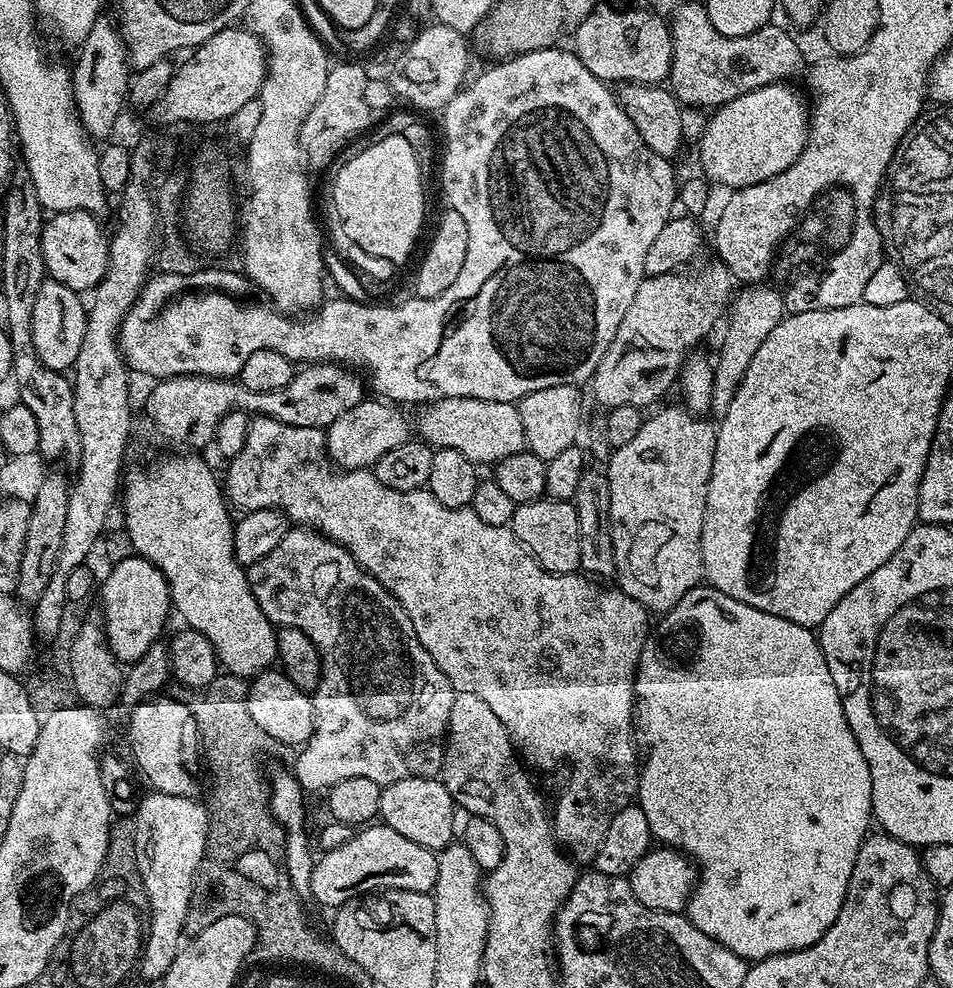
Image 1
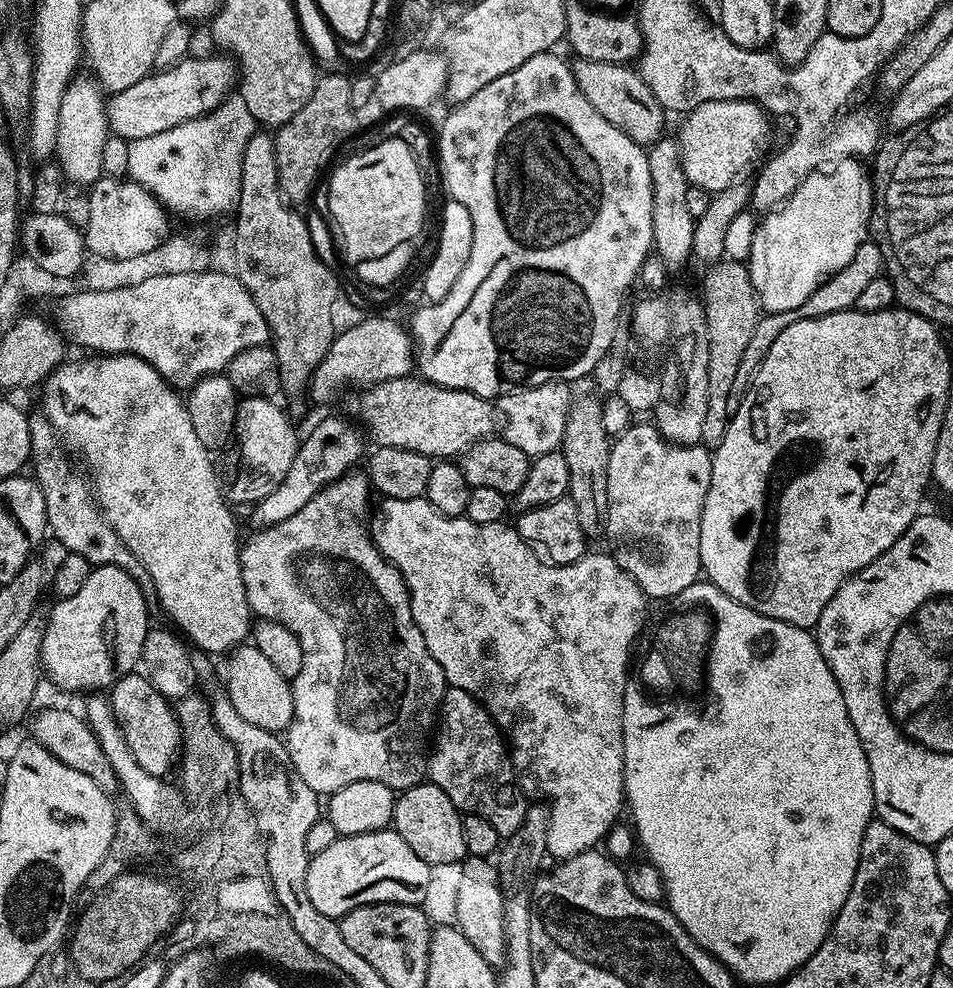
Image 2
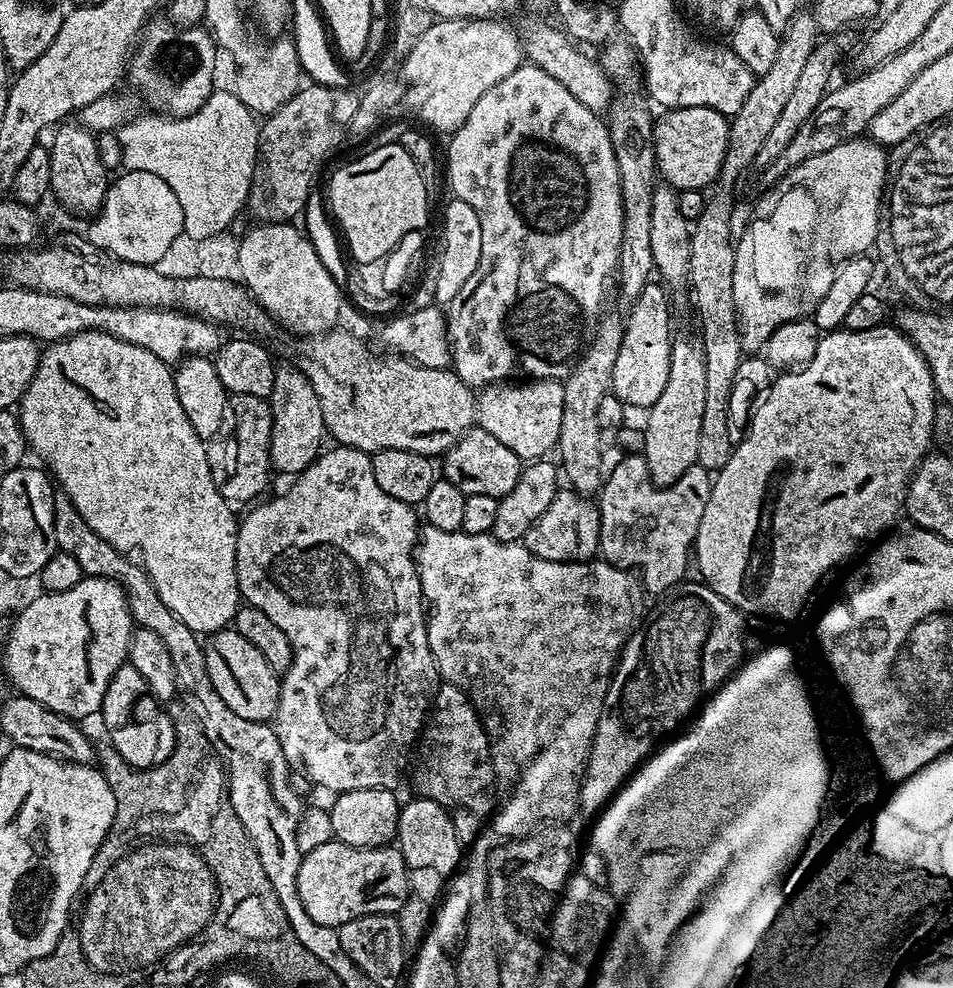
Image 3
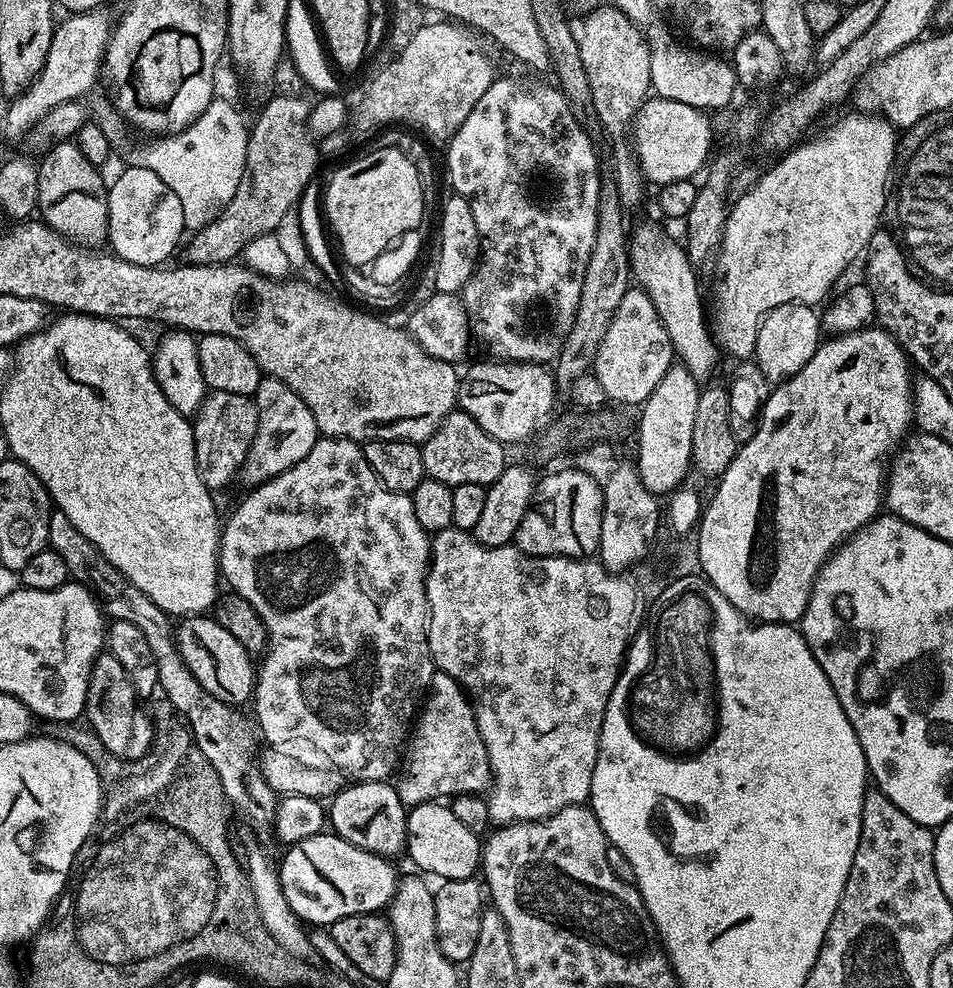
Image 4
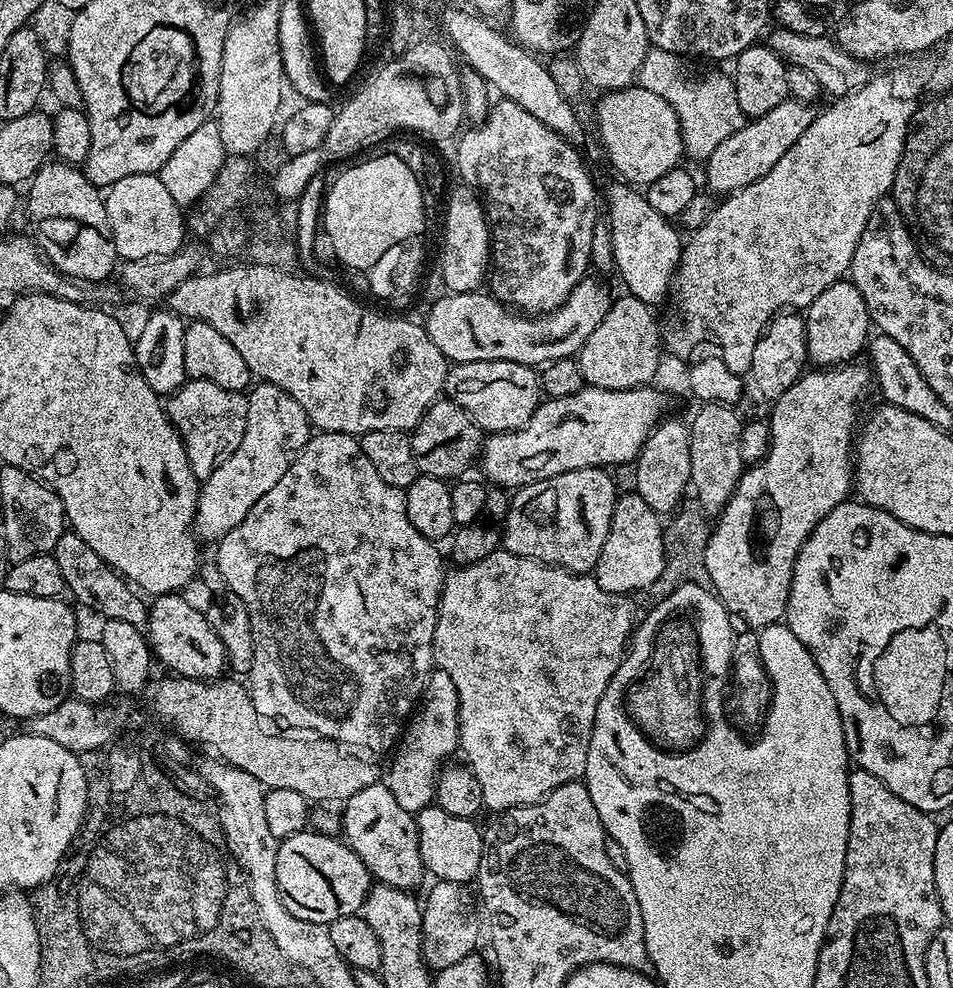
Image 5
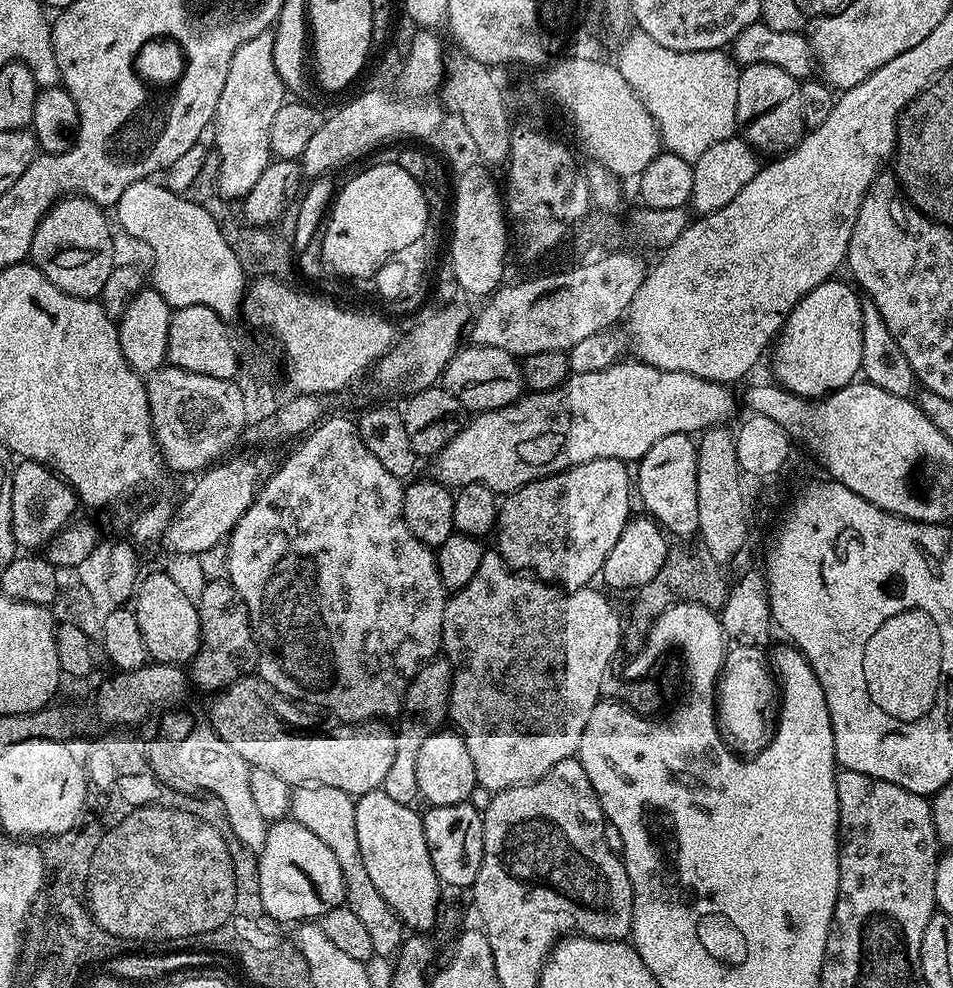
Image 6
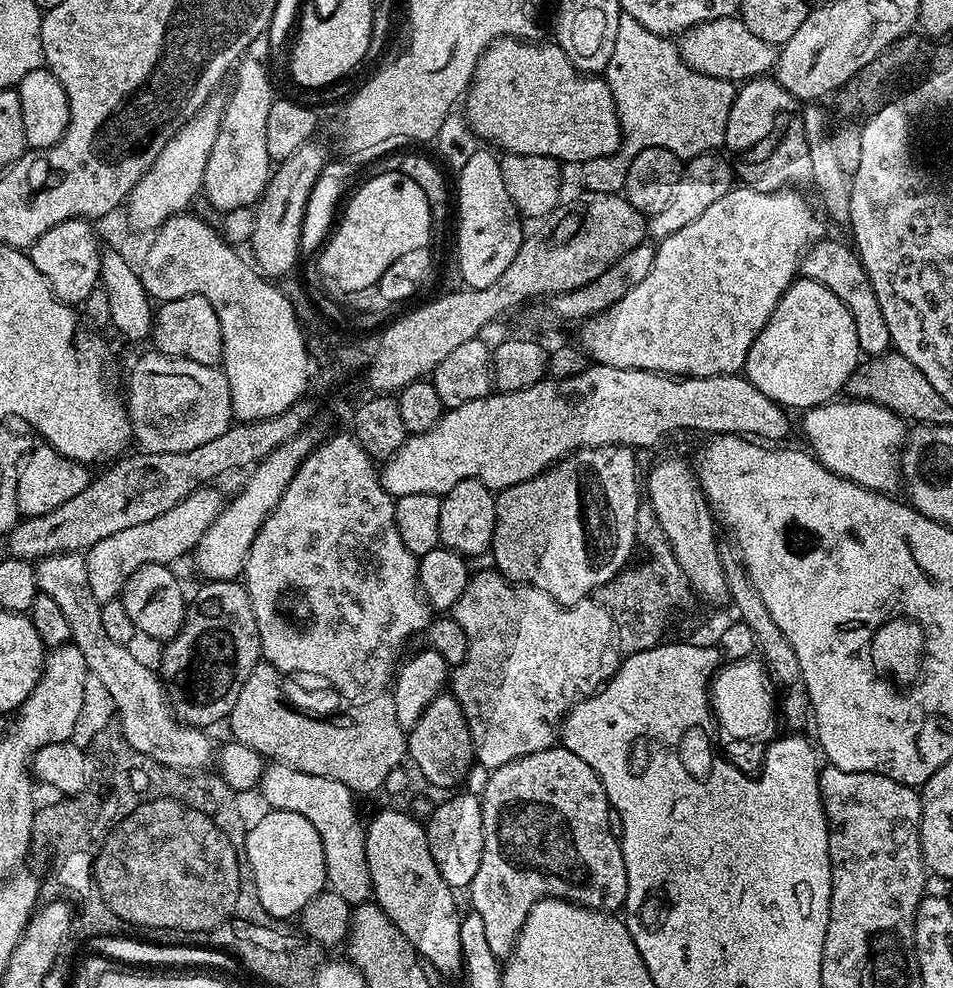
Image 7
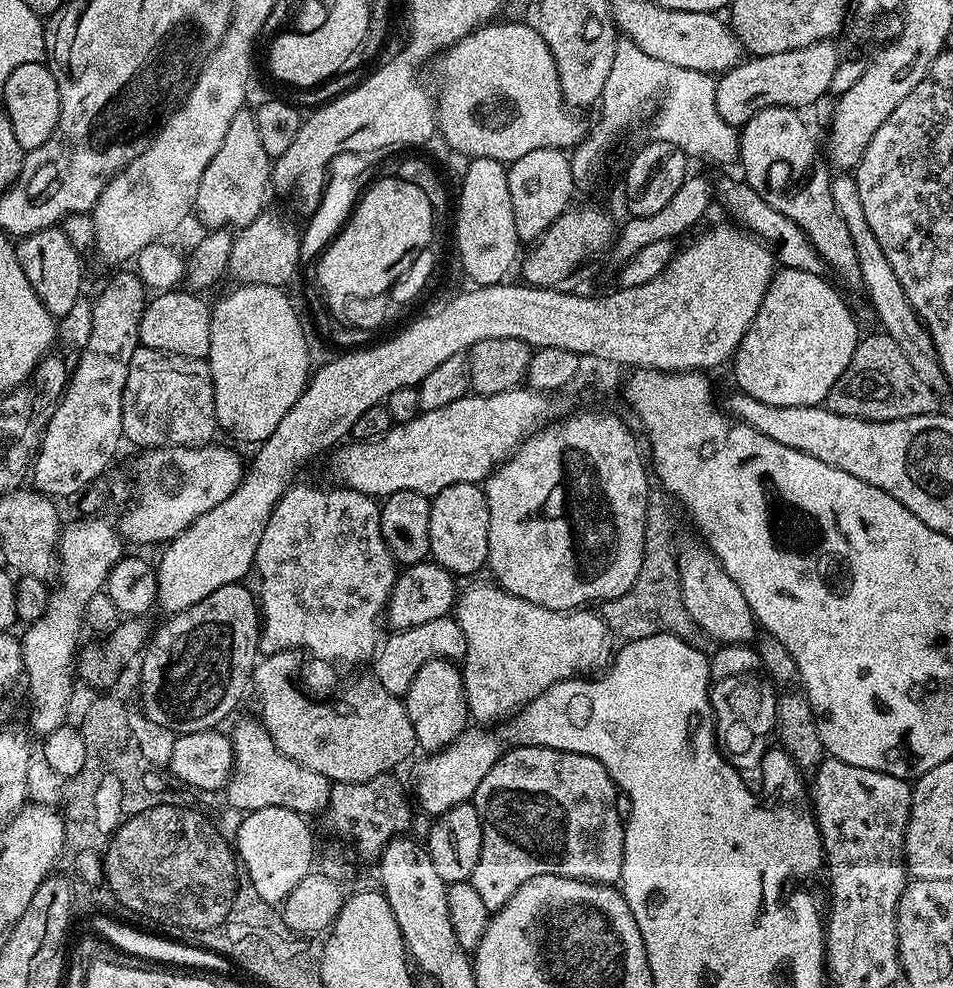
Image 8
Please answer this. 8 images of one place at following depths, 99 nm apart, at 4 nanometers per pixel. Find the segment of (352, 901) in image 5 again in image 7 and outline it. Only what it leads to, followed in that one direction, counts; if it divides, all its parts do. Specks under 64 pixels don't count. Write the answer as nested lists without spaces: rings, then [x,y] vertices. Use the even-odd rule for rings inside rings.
[[[265,811],[265,816],[247,829],[242,843],[242,856],[246,861],[247,871],[252,873],[252,880],[256,883],[258,900],[273,921],[280,922],[287,916],[299,917],[306,905],[322,891],[325,891],[328,879],[326,878],[326,862],[322,854],[322,838],[318,838],[318,830],[302,818],[302,814],[293,812]]]

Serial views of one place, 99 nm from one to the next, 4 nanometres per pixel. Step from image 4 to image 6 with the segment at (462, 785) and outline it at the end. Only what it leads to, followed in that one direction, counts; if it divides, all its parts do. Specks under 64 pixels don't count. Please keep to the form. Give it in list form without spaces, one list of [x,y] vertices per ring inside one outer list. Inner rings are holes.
[[[433,658],[427,664],[423,664],[418,670],[418,674],[410,682],[410,686],[404,691],[404,706],[402,715],[398,723],[400,728],[395,729],[396,733],[396,753],[394,763],[386,774],[382,791],[390,794],[394,802],[402,802],[406,805],[413,803],[417,799],[416,791],[416,755],[422,746],[424,739],[431,732],[443,729],[448,715],[448,699],[452,689],[452,667],[447,658]]]

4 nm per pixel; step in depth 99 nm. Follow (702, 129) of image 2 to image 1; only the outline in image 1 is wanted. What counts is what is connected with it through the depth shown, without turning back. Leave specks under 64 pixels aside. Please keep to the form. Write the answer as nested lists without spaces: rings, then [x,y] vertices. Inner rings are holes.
[[[767,84],[721,104],[708,117],[708,125],[698,142],[699,171],[713,185],[725,184],[728,190],[754,186],[782,174],[802,154],[808,144],[810,108],[788,85]]]

